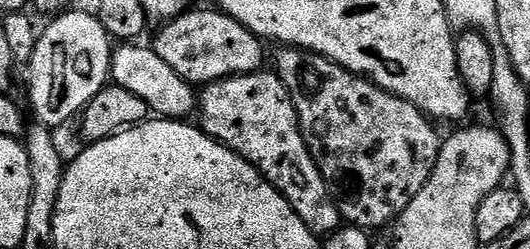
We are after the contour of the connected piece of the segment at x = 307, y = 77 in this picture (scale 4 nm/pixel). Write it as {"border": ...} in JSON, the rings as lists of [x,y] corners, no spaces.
{"border":[[[293,46],[278,49],[278,51],[275,72],[283,80],[287,92],[295,104],[297,122],[301,126],[303,140],[307,144],[307,148],[311,152],[311,156],[315,160],[319,172],[323,176],[323,180],[329,185],[329,190],[333,194],[333,198],[337,201],[337,207],[339,208],[342,219],[348,225],[358,227],[366,232],[374,232],[373,230],[387,225],[388,222],[390,224],[396,223],[400,219],[401,213],[407,208],[407,204],[411,204],[411,200],[415,200],[415,196],[419,196],[423,184],[427,184],[427,180],[439,160],[439,152],[441,151],[443,138],[442,135],[437,135],[436,128],[438,129],[438,127],[434,125],[424,112],[419,108],[415,108],[415,104],[411,104],[394,94],[387,93],[383,88],[376,86],[372,80],[363,78],[359,74],[353,74],[350,70],[344,70],[339,64],[335,64],[323,56],[313,54],[309,50],[296,50]]]}

